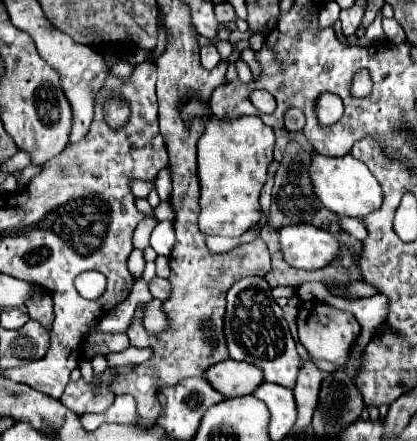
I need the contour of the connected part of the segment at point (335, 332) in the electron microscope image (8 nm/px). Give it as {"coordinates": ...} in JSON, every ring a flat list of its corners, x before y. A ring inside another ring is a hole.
{"coordinates":[[304,301,300,305,298,337,300,337,300,343,306,347,306,351,310,353,310,357,316,361,324,359,324,361,334,363,336,367,342,367,348,361,348,351,350,351,354,339,358,337,358,333,360,333,360,325,354,319,354,315,348,311,334,309,332,305,320,303,320,301,316,301,316,303]]}

